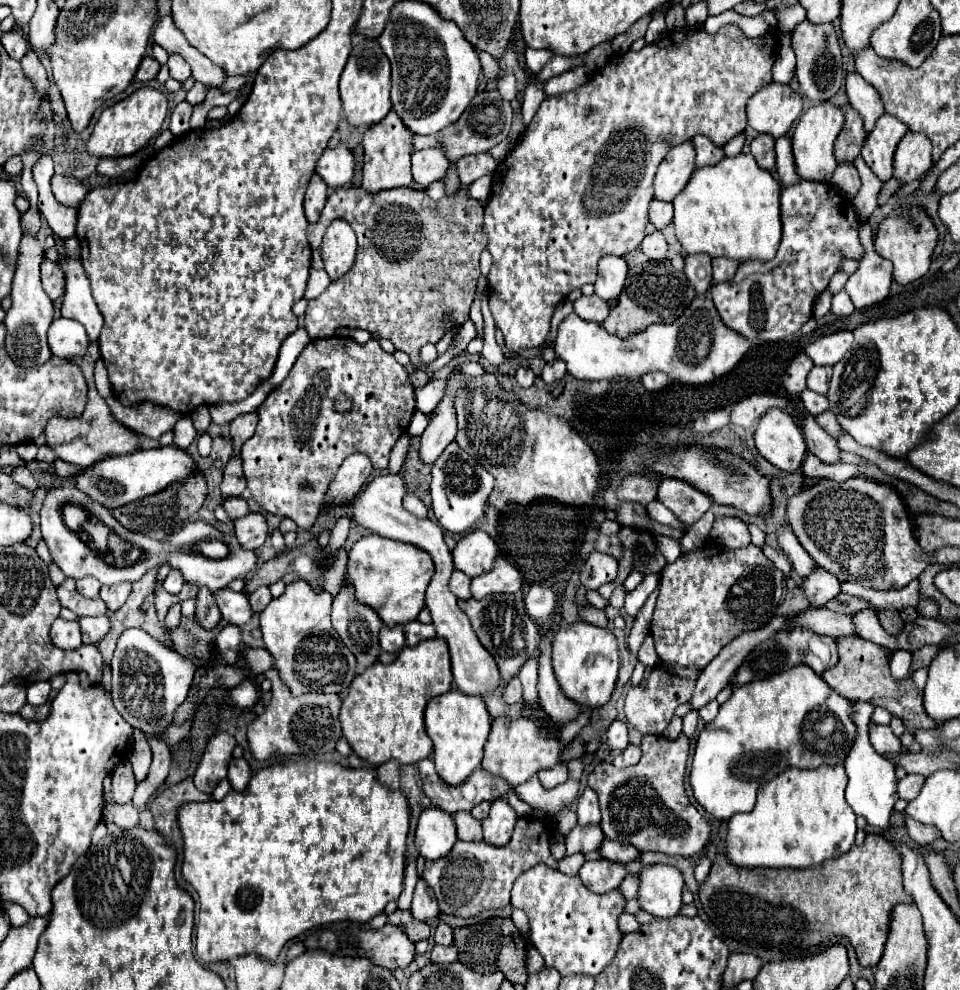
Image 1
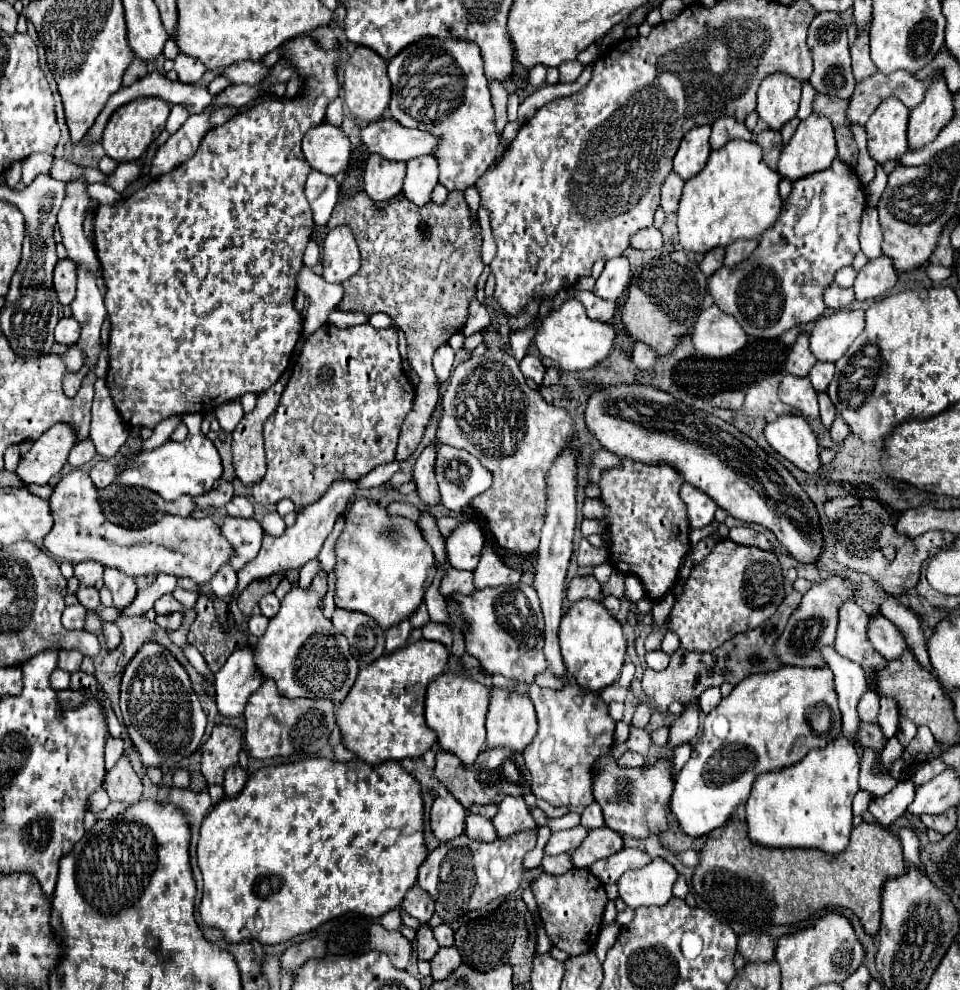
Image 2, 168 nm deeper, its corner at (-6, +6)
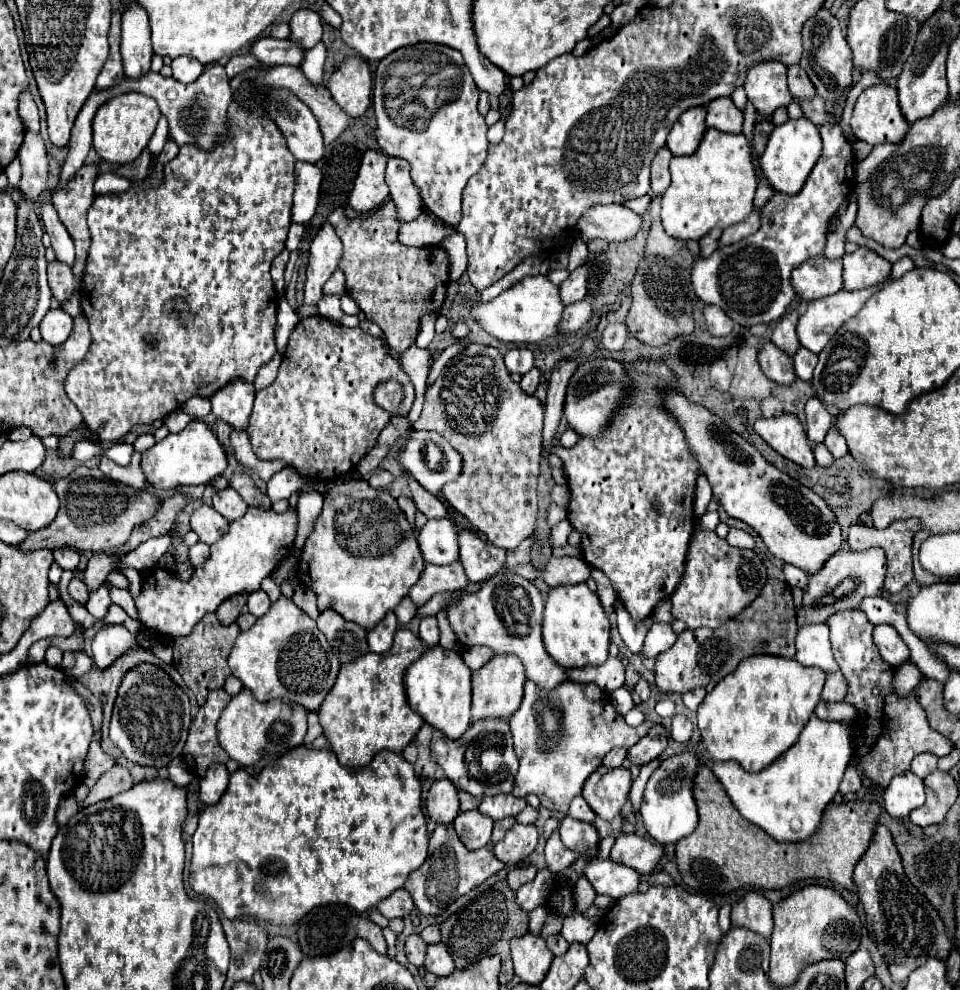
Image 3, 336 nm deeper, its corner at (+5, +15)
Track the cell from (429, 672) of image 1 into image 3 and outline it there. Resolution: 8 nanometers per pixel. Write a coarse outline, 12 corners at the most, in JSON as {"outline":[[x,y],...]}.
{"outline":[[409,629],[341,665],[319,721],[341,765],[401,753],[423,719],[403,677]]}

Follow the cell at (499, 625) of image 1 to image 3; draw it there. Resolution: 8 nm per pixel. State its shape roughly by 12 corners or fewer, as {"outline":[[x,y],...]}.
{"outline":[[501,571],[443,611],[461,645],[517,655],[545,691],[565,669],[543,645],[545,603]]}

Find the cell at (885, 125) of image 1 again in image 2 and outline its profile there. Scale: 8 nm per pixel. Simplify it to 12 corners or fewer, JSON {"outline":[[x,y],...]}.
{"outline":[[886,98],[864,124],[870,156],[908,150],[908,108]]}

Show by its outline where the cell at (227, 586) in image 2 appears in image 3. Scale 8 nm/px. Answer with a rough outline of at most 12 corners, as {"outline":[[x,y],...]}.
{"outline":[[205,543],[189,547],[193,567],[207,561],[209,545]]}

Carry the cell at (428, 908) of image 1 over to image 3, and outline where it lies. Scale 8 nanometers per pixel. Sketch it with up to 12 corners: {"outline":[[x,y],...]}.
{"outline":[[405,889],[391,893],[377,909],[387,917],[407,917],[415,903]]}

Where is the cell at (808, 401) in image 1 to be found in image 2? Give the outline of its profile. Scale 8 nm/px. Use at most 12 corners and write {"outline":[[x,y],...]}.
{"outline":[[826,392],[818,394],[820,420],[830,428],[836,418],[836,408]]}

